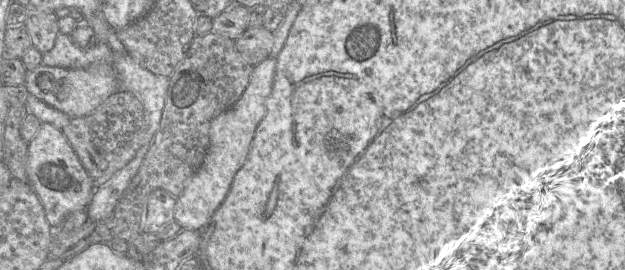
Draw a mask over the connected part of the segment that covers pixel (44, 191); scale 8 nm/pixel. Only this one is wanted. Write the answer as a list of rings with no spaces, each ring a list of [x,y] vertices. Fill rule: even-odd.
[[[42,123],[36,137],[28,142],[26,173],[52,229],[59,229],[70,213],[87,208],[92,200],[95,187],[90,177],[63,132],[49,123]]]

